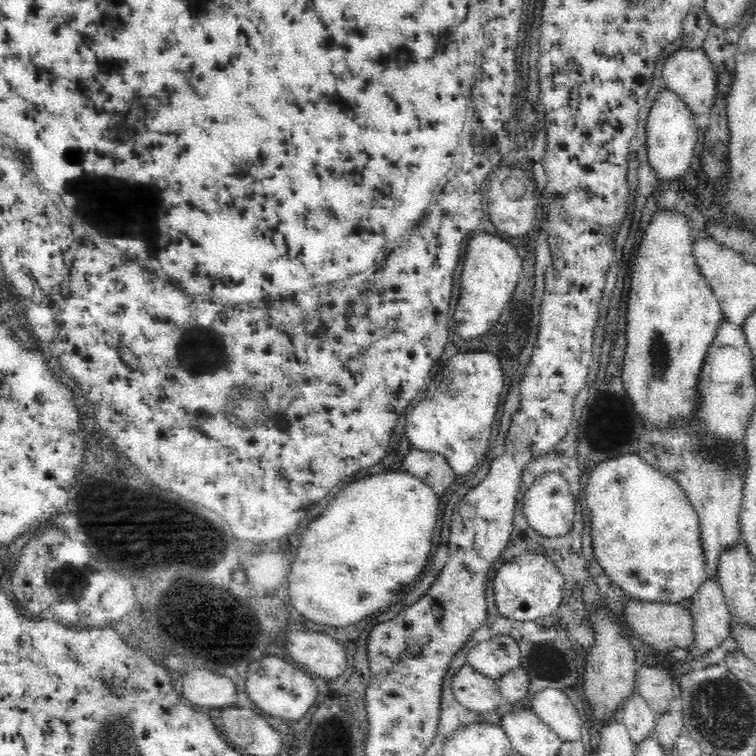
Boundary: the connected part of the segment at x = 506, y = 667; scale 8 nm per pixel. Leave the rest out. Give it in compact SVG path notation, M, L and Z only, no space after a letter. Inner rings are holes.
M504 633L472 645L467 652L468 663L492 679L520 666L523 659L518 641Z

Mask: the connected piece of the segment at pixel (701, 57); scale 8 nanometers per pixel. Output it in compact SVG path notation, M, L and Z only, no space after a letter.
M678 48L662 63L661 81L666 90L673 92L688 108L695 120L695 125L702 132L707 127L708 117L714 104L716 94L717 73L710 63L710 59L702 48L700 50L688 50Z

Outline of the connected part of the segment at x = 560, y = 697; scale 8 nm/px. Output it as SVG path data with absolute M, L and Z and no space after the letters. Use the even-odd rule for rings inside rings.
M546 687L532 696L530 708L563 741L581 740L578 712L564 690Z

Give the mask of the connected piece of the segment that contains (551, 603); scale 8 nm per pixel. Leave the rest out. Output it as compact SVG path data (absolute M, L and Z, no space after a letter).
M525 550L496 569L493 582L496 606L502 616L512 620L534 620L548 616L561 603L564 584L564 578L548 556Z

